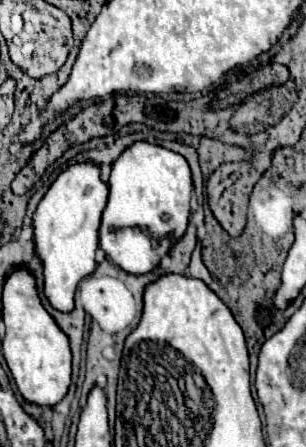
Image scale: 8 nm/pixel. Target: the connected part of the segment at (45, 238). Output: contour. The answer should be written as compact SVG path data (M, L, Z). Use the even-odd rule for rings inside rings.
M92 162L74 164L56 178L32 216L34 252L44 268L44 296L60 312L74 310L78 282L96 268L94 254L98 250L98 228L106 200L108 186L100 180L100 168Z

